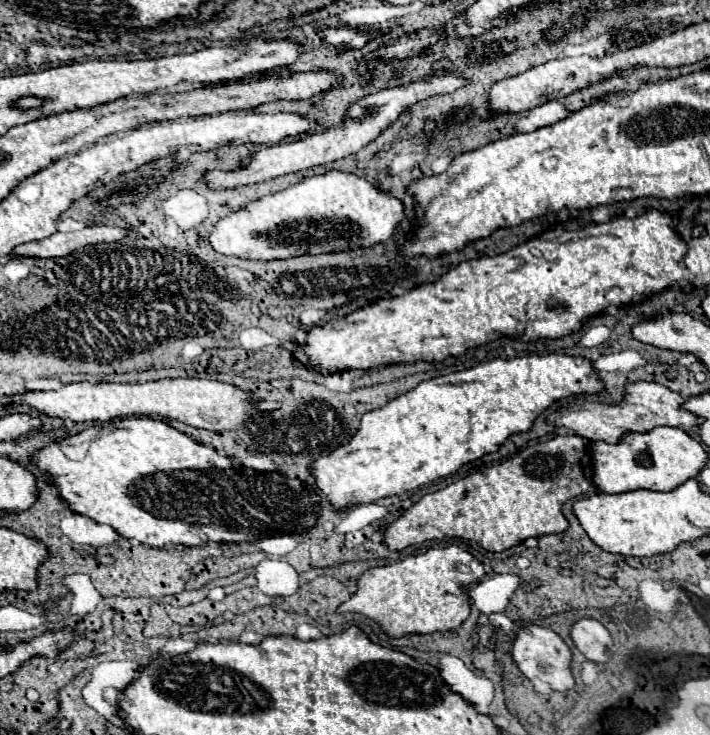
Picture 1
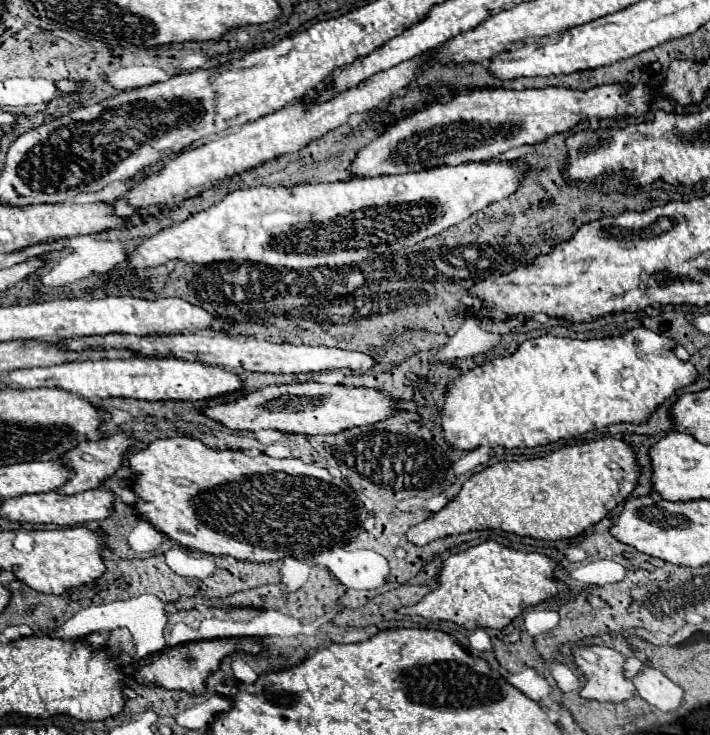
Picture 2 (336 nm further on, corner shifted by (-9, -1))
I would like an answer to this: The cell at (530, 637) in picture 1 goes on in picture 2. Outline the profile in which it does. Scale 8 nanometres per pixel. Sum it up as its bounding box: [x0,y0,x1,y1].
[573,647,635,703]

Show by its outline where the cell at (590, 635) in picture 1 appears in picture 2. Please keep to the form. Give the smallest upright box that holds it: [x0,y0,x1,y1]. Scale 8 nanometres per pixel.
[625,657,683,711]

